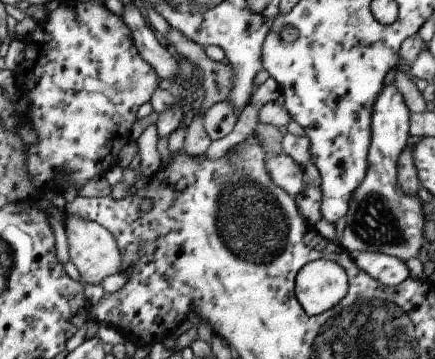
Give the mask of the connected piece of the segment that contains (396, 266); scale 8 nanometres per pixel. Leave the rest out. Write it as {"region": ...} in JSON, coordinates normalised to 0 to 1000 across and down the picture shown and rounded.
{"region":[[[809,702],[802,713],[823,749],[885,797],[915,794],[940,769],[933,735],[908,716],[855,702]]]}

